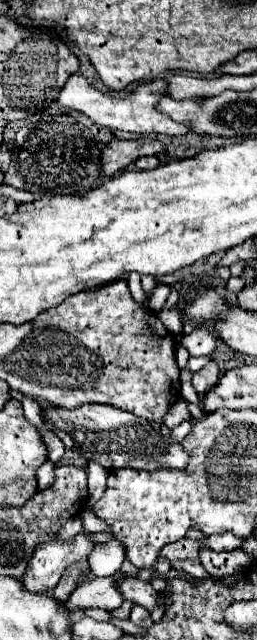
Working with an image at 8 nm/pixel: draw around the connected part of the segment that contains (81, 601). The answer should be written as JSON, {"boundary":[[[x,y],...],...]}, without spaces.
{"boundary":[[[115,574],[109,578],[91,578],[87,582],[81,582],[73,592],[71,598],[67,598],[67,610],[85,610],[85,608],[103,608],[113,610],[121,606],[123,596],[115,588],[117,578],[123,574]]]}

